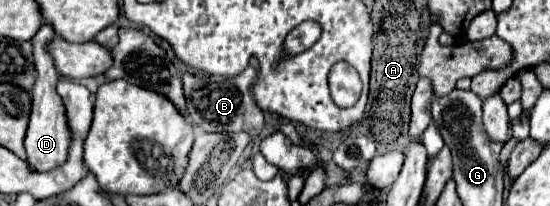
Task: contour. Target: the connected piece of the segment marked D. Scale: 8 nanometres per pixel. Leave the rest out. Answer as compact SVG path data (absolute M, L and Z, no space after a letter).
M42 24L42 28L36 32L32 38L32 54L34 54L34 64L36 64L36 84L32 86L32 114L30 114L30 126L26 132L26 156L28 162L34 170L52 170L58 168L66 162L68 148L72 142L72 134L68 128L68 118L66 118L66 108L56 92L56 82L58 82L58 72L54 66L52 56L48 54L48 44L56 32L48 28L48 24Z

